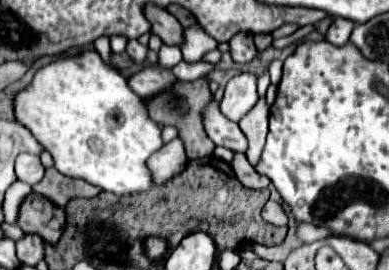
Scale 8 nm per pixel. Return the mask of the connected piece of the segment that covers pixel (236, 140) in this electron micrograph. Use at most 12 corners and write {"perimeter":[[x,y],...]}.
{"perimeter":[[216,99],[204,105],[202,121],[214,145],[246,153],[246,135],[224,119]]}

